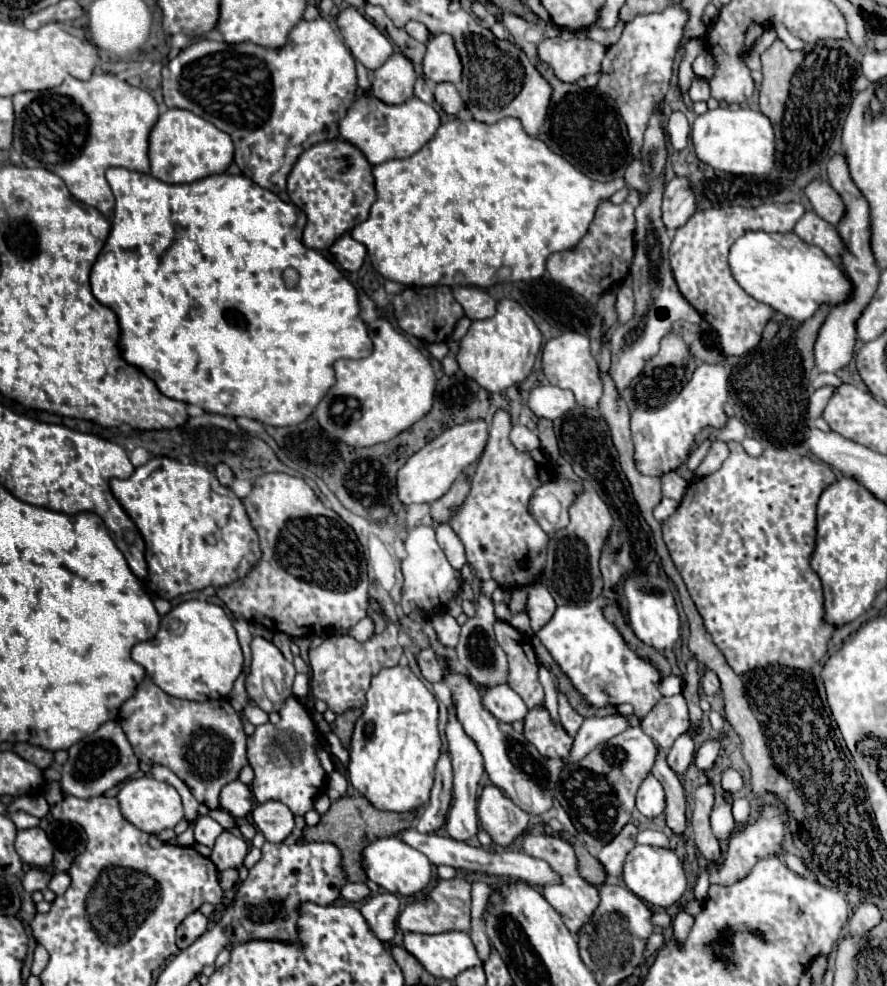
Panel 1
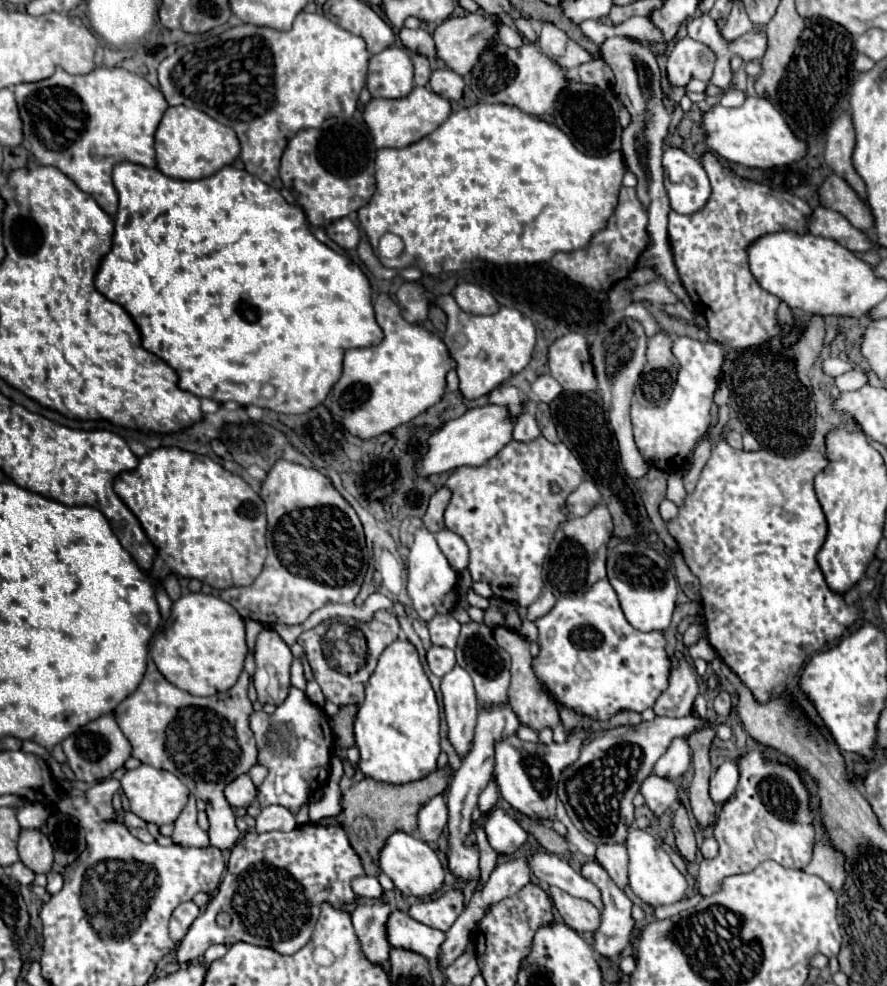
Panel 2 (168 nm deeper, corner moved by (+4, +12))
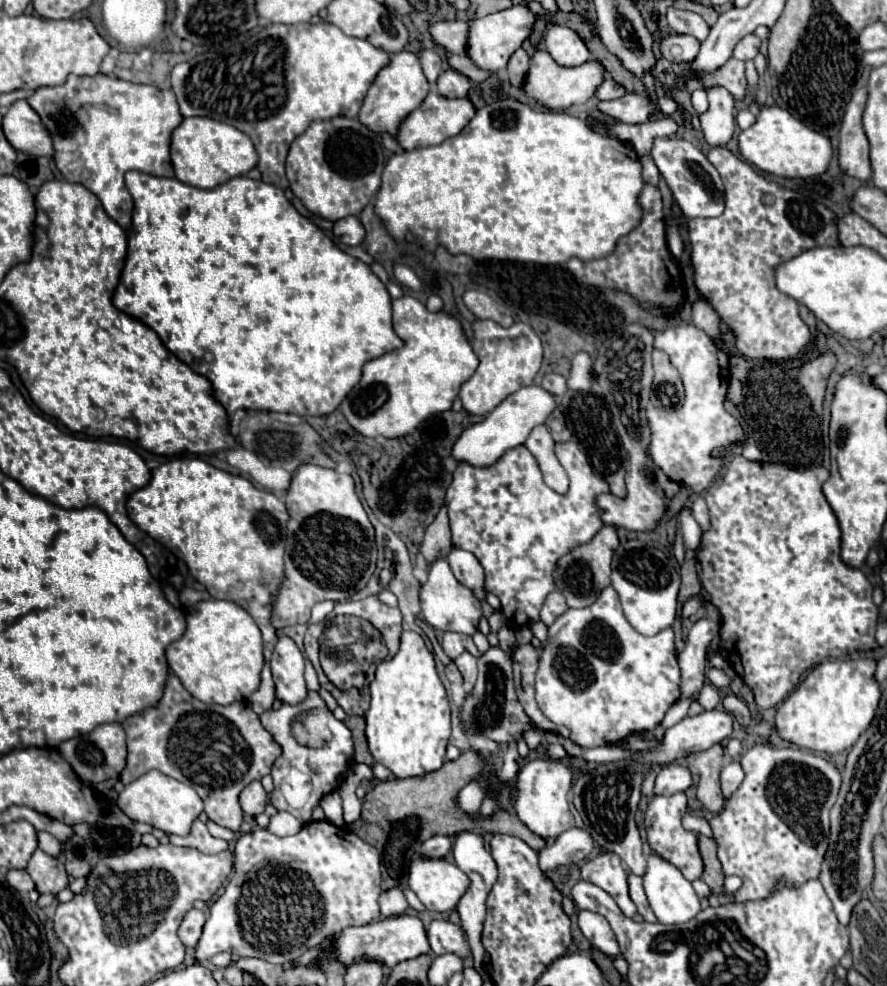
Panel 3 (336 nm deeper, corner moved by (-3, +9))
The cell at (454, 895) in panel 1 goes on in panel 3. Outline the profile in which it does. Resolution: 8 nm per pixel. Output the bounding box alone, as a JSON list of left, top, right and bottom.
[427,919,469,959]

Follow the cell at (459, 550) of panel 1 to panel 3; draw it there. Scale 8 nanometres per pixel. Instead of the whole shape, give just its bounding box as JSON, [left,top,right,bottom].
[447,547,485,599]

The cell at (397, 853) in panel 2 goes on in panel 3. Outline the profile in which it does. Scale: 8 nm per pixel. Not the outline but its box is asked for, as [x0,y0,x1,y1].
[407,853,469,911]

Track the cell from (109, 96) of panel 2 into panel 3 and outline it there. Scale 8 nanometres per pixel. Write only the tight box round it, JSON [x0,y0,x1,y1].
[27,73,183,229]

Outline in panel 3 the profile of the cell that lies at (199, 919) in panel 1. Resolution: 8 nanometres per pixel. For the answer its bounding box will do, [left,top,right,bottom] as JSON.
[179,909,205,947]

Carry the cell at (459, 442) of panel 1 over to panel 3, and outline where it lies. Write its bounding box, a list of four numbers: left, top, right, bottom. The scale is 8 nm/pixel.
[453,385,557,467]

